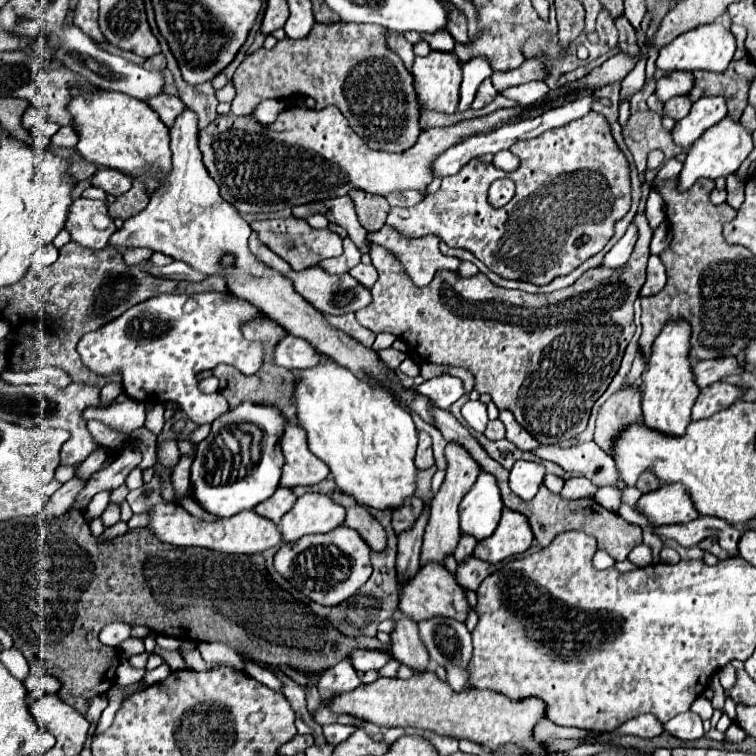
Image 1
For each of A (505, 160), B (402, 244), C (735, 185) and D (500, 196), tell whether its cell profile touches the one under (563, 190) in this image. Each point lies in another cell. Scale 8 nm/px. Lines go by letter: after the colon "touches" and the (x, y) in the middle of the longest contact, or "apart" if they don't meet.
A: touches (509, 171)
B: touches (411, 236)
C: apart
D: touches (491, 185)

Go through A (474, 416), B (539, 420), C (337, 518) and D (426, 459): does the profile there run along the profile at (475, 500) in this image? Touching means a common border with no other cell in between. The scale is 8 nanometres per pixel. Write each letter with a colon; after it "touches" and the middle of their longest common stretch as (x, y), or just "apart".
A: apart
B: apart
C: apart
D: apart

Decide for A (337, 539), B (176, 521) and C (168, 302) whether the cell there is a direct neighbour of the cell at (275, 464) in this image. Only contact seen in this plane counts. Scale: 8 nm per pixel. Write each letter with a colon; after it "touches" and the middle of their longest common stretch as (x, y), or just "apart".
A: apart
B: touches (235, 513)
C: touches (220, 415)

